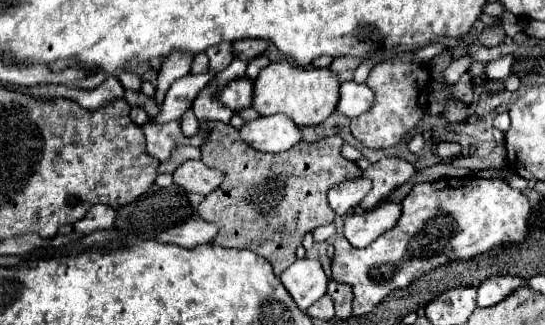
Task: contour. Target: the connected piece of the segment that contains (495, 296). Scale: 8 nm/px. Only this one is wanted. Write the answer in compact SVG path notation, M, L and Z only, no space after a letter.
M503 275L503 277L491 277L479 287L479 297L477 305L479 307L491 307L503 301L507 295L511 295L517 287L523 287L525 279L513 277L513 275Z

